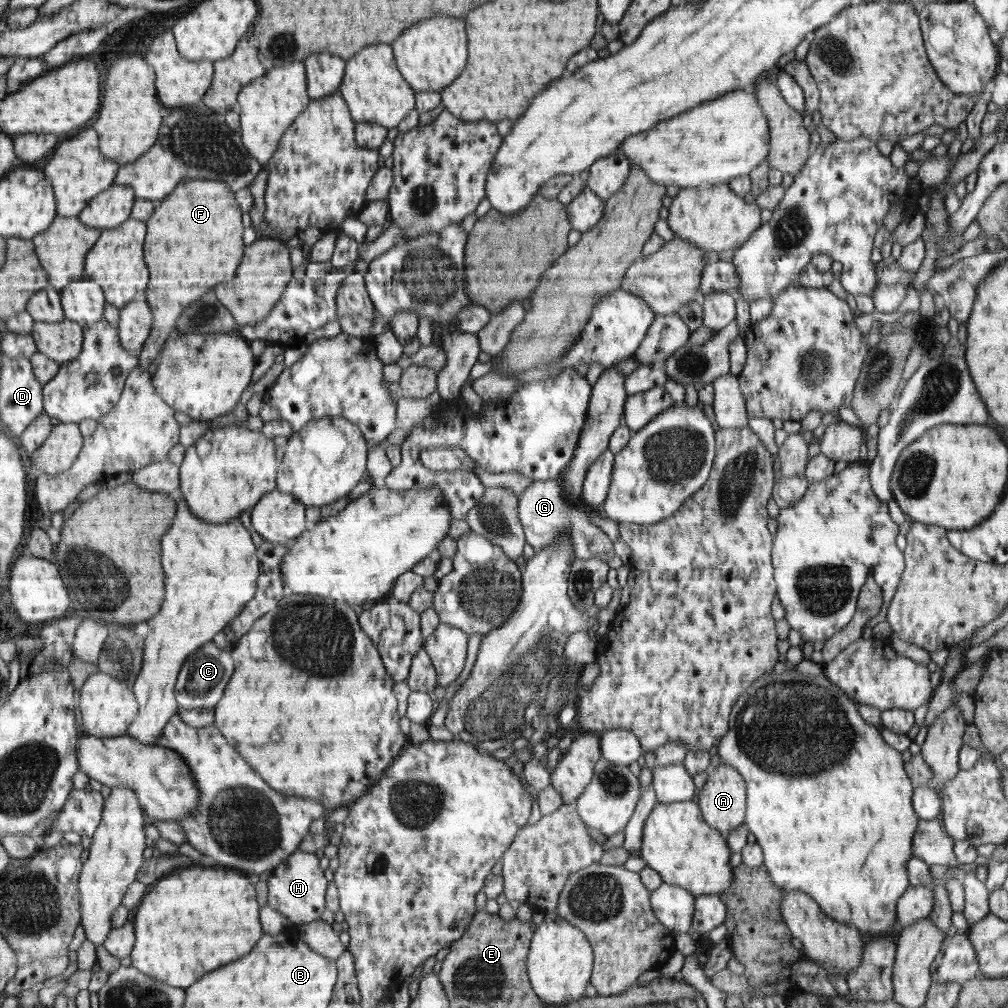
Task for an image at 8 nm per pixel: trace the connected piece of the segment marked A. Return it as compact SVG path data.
M721 762L695 800L706 822L724 837L746 822L747 785L742 773Z

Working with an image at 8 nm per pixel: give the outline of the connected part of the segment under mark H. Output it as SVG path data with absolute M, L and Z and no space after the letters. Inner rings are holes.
M296 850L286 862L270 872L267 885L267 905L283 914L292 924L299 925L320 920L324 912L324 896L327 896L328 882L324 878L324 872L318 864L318 856L315 852L306 854Z

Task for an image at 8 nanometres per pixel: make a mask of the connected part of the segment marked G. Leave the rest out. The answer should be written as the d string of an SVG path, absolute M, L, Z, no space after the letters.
M559 477L533 482L521 495L518 510L519 522L525 534L525 542L532 546L535 553L544 550L549 544L555 542L560 537L560 533L564 532L564 529L570 529L570 533L572 533L571 544L574 544L576 559L598 558L607 563L614 558L613 542L598 526L594 526L590 522L586 508L582 506L582 503L572 505L568 502L567 494L564 493Z

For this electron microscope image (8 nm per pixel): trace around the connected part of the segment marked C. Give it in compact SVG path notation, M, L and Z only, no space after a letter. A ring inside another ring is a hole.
M213 641L203 644L188 656L179 672L178 682L175 684L175 699L178 701L179 708L199 710L215 708L231 680L234 669L231 652L220 650Z

